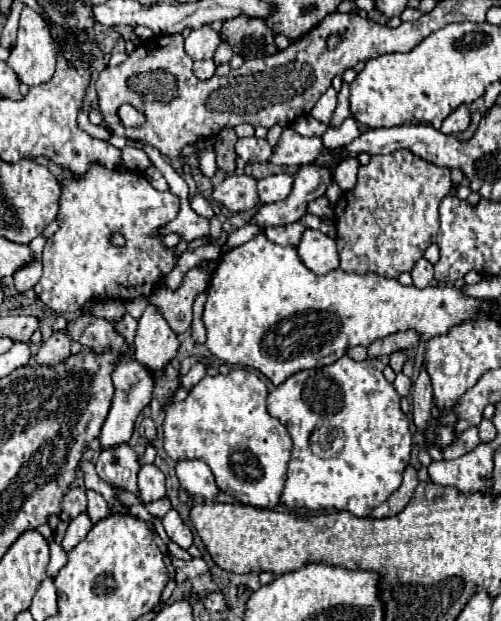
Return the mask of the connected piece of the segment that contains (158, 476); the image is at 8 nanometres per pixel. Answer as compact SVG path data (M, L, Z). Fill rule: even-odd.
M142 465L138 471L138 499L142 503L152 503L164 497L164 473L156 465Z

